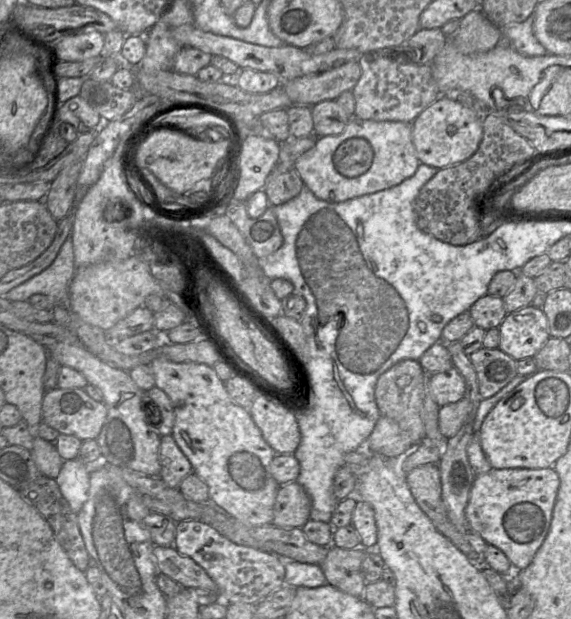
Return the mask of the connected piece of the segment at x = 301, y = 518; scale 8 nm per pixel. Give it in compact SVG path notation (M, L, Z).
M294 481L280 485L272 525L280 528L302 528L310 519L310 510L311 499L299 483Z

